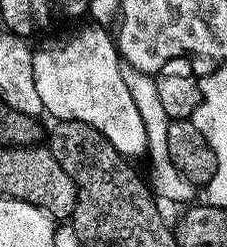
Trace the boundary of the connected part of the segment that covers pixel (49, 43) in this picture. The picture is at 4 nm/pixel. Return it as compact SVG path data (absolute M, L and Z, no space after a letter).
M82 28L79 32L70 32L67 36L58 36L55 40L46 40L39 48L33 49L32 74L36 78L36 90L40 93L40 102L47 113L51 112L55 121L79 120L94 127L112 146L127 158L147 155L144 119L136 108L136 102L128 92L121 68L123 61L115 37L102 28Z

